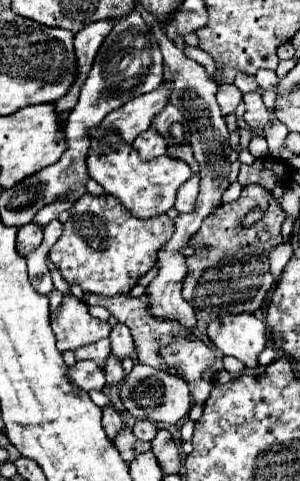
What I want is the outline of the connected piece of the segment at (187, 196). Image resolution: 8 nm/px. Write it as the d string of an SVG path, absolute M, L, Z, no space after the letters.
M194 174L194 176L190 178L190 182L186 182L186 184L180 186L178 198L176 198L176 206L174 206L180 214L186 214L186 212L194 210L194 206L196 206L196 196L198 196L198 182L200 182L200 176Z

